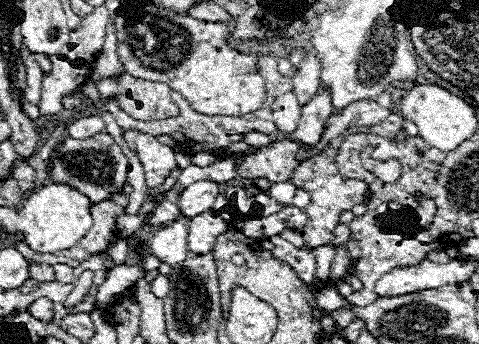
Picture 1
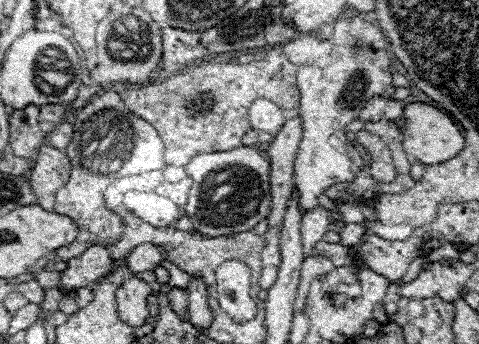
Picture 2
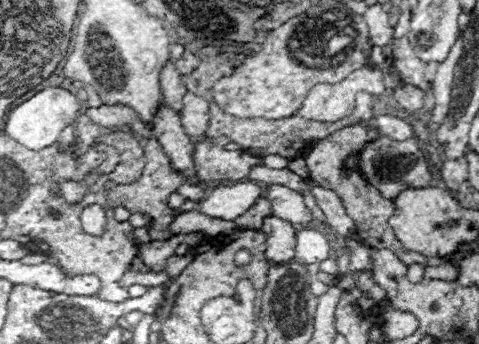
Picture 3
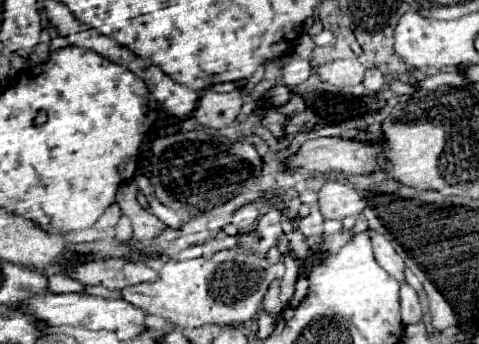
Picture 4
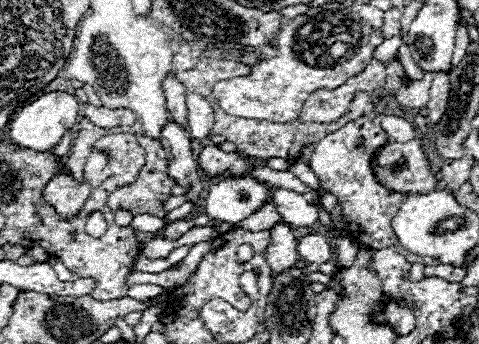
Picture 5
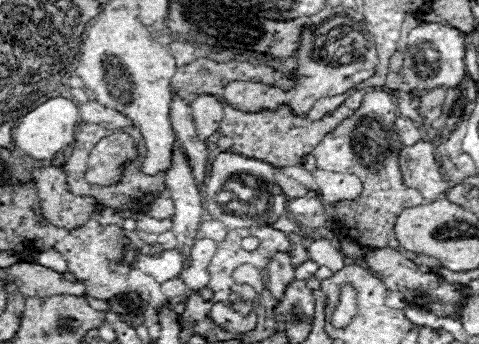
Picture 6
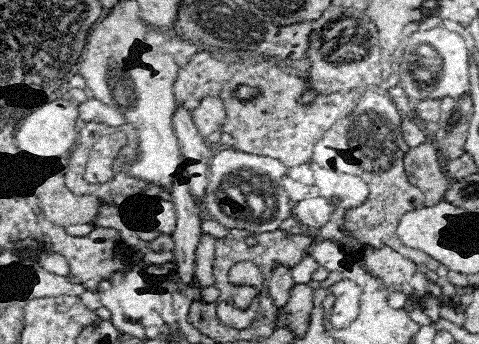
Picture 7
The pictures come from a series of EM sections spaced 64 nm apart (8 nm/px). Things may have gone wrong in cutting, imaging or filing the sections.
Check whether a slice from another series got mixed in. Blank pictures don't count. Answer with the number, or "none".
4

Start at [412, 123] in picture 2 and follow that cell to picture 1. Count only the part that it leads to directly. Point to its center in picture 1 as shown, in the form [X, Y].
[444, 121]

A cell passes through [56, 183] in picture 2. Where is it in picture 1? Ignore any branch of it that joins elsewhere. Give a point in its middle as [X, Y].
[96, 166]

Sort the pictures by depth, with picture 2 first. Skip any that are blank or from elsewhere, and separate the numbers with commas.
2, 7, 6, 5, 3, 1

